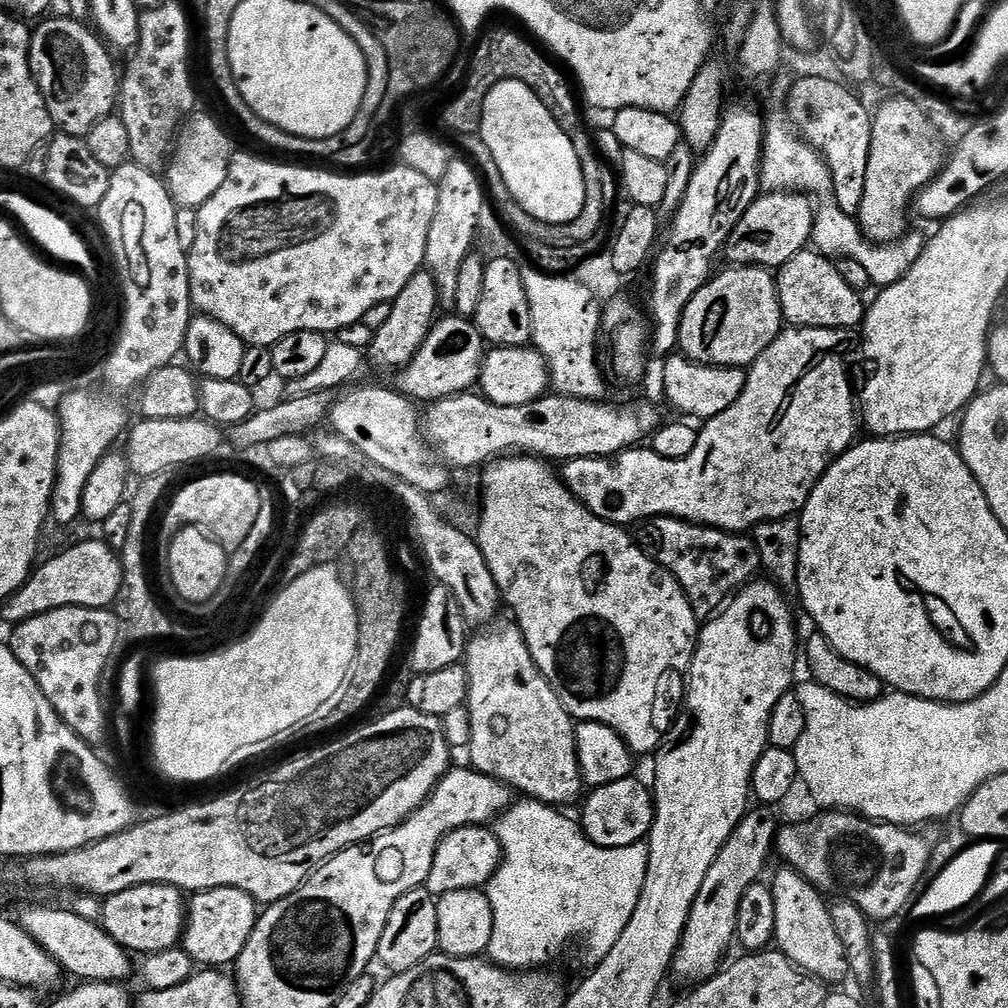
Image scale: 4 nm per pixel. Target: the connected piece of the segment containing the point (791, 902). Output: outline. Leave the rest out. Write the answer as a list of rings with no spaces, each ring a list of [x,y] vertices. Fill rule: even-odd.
[[[787,866],[781,869],[770,880],[774,898],[775,947],[800,971],[815,976],[825,985],[833,986],[843,976],[847,977],[849,970],[842,942],[838,942],[838,934],[834,934],[834,922],[828,913],[829,905],[824,904],[822,893],[796,869]]]

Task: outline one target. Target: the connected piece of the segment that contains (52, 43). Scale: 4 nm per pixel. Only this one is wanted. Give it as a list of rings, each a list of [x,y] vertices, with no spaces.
[[[41,19],[37,23],[41,24],[31,29],[30,66],[53,125],[65,136],[84,138],[98,121],[113,115],[120,76],[108,45],[87,23],[79,24],[77,20]]]

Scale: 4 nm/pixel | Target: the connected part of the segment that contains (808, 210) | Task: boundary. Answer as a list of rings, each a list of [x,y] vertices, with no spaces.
[[[764,192],[757,195],[756,201],[748,207],[746,214],[742,214],[738,226],[734,226],[734,230],[728,235],[728,241],[722,249],[723,259],[728,259],[727,263],[732,266],[779,270],[783,264],[790,262],[790,258],[794,258],[794,254],[809,247],[814,220],[814,204],[807,195],[799,192]]]

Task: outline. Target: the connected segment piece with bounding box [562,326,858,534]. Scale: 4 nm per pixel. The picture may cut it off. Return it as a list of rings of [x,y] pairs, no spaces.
[[[788,326],[781,331],[780,335],[777,336],[776,341],[770,345],[766,351],[758,357],[757,360],[747,369],[745,378],[744,378],[744,389],[742,390],[742,394],[740,397],[734,402],[734,406],[730,406],[726,410],[722,410],[722,414],[718,414],[714,419],[707,421],[701,427],[697,434],[697,445],[694,446],[694,450],[690,451],[690,454],[686,455],[681,460],[667,460],[666,458],[660,457],[658,454],[652,451],[651,447],[648,446],[637,446],[635,448],[628,449],[627,452],[619,452],[616,456],[599,456],[598,458],[578,458],[577,460],[567,461],[563,465],[564,472],[562,471],[562,481],[569,489],[569,491],[573,492],[576,495],[577,500],[580,501],[581,504],[586,505],[586,507],[592,511],[598,518],[602,518],[603,520],[608,520],[612,524],[619,524],[621,526],[631,526],[642,520],[652,520],[656,516],[672,516],[675,520],[685,520],[686,522],[690,522],[691,524],[705,524],[708,528],[721,528],[724,532],[735,532],[737,534],[747,533],[749,530],[756,527],[758,524],[765,524],[768,520],[782,520],[785,518],[792,518],[797,515],[803,509],[804,504],[810,498],[810,494],[814,490],[814,486],[821,480],[824,476],[824,471],[832,465],[833,462],[836,461],[836,457],[842,455],[846,449],[851,448],[854,441],[857,439],[856,436],[856,428],[858,432],[858,400],[854,395],[854,388],[852,392],[852,384],[848,381],[848,368],[844,365],[844,355],[847,354],[848,351],[852,348],[852,340],[847,331],[842,328],[798,328],[795,326]]]

